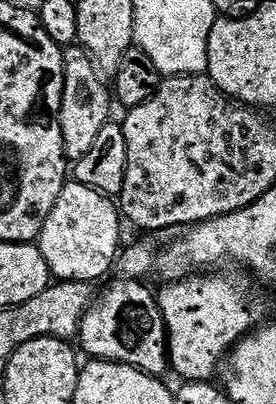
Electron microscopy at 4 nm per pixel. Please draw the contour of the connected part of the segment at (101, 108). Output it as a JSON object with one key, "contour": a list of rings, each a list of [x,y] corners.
{"contour":[[[69,48],[66,55],[68,60],[65,68],[64,91],[56,118],[60,125],[62,145],[67,160],[75,163],[88,153],[100,129],[111,120],[110,113],[114,101],[109,86],[96,75],[94,66],[91,60],[85,57],[83,48]]]}

